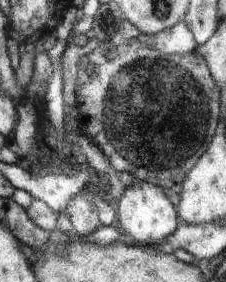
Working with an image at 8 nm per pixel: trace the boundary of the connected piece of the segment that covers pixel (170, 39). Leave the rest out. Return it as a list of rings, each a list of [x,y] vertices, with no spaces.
[[[184,22],[175,24],[174,27],[167,28],[166,31],[158,34],[143,36],[141,39],[162,56],[190,54],[198,48],[190,28]]]

